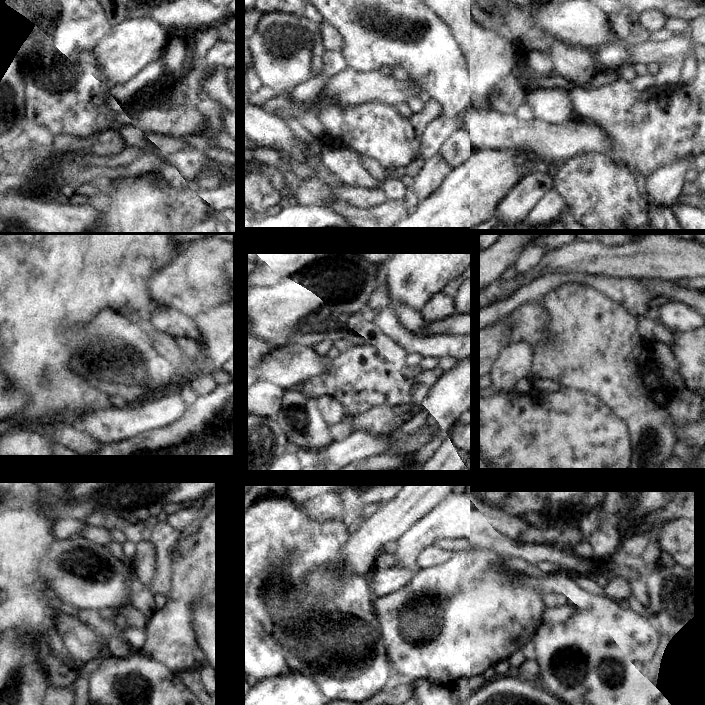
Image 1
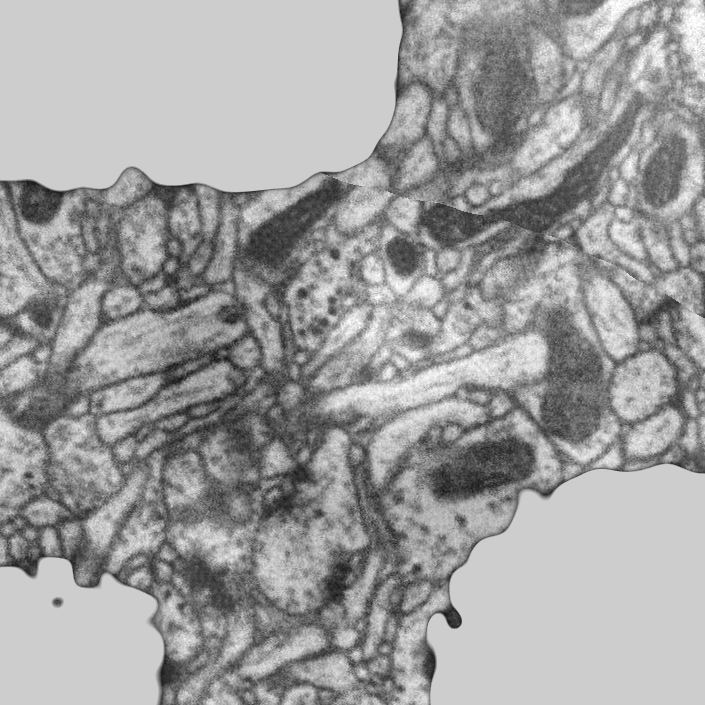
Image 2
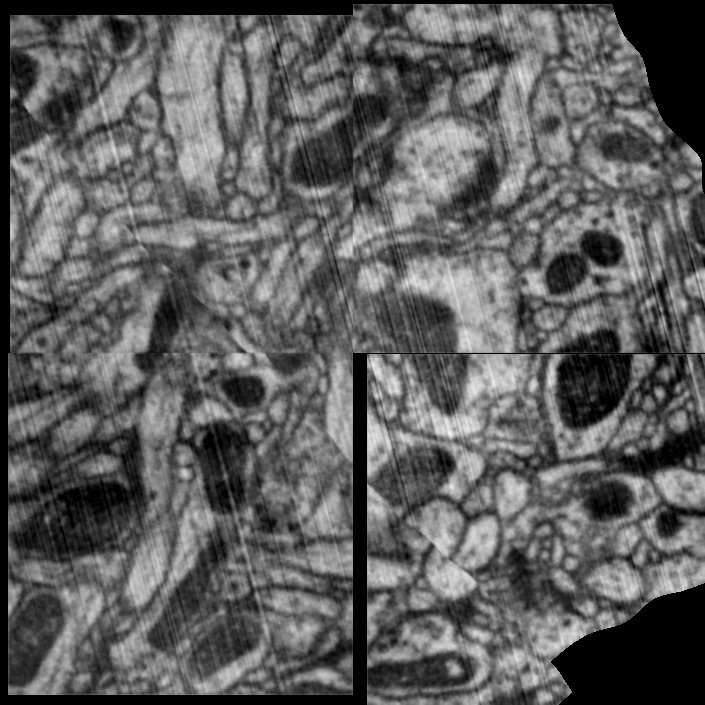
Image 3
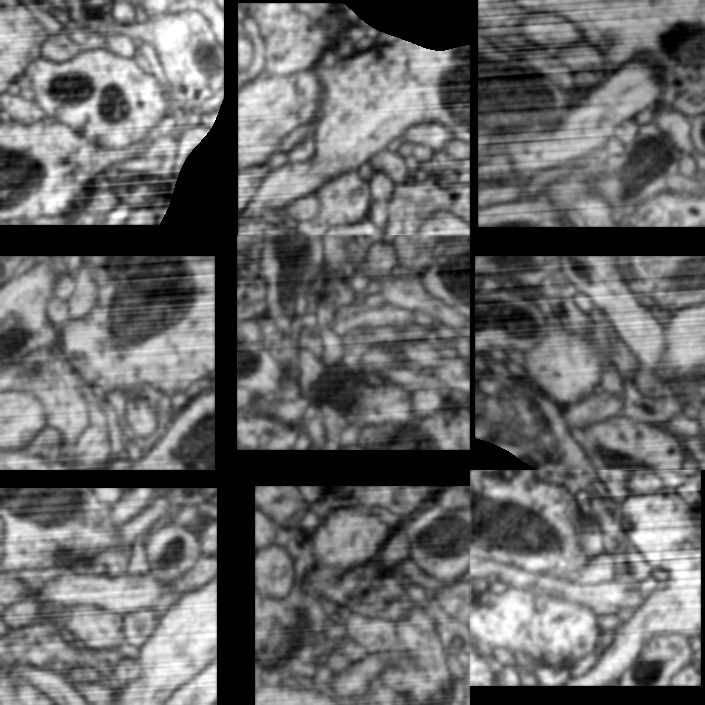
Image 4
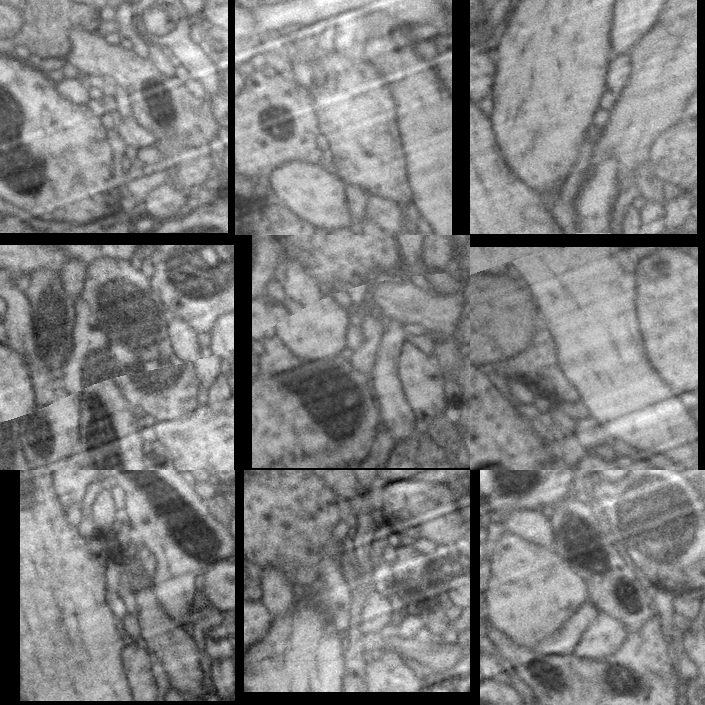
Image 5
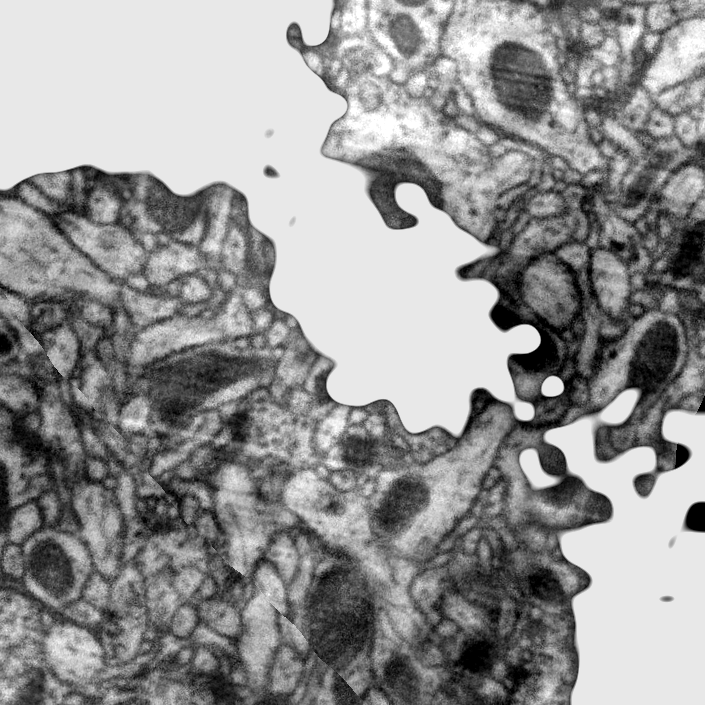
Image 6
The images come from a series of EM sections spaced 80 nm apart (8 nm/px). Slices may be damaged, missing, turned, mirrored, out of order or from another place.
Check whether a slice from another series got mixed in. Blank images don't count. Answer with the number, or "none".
5

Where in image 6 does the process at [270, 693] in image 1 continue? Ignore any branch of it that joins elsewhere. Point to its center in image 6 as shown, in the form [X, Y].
[547, 286]

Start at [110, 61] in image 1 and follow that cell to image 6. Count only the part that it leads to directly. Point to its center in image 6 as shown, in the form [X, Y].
[73, 652]

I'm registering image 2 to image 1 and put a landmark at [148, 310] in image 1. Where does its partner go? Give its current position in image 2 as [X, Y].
[442, 108]

